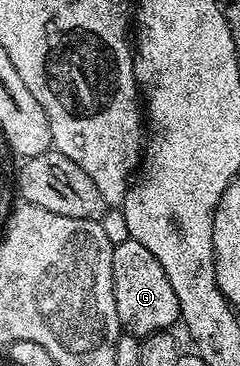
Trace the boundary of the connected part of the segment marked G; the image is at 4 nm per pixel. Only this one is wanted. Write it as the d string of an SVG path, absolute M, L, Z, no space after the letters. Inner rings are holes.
M129 240L114 246L112 287L118 323L127 334L141 339L179 324L176 291L172 291L172 283L168 283L168 275L164 275L164 267L160 267L156 255L141 243Z

